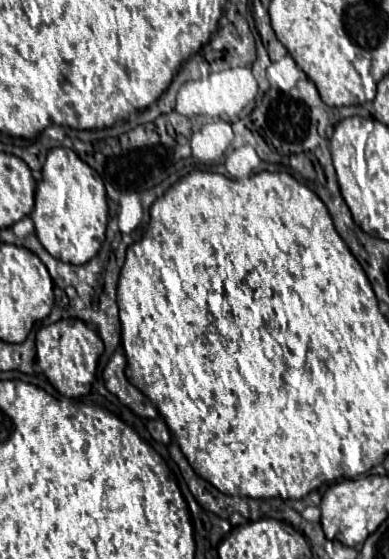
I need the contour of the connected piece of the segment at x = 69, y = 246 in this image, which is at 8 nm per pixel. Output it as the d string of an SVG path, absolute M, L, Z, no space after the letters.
M54 147L48 151L34 199L36 205L30 219L34 221L36 237L52 257L70 265L82 265L98 253L108 223L106 189L102 177L72 149Z

